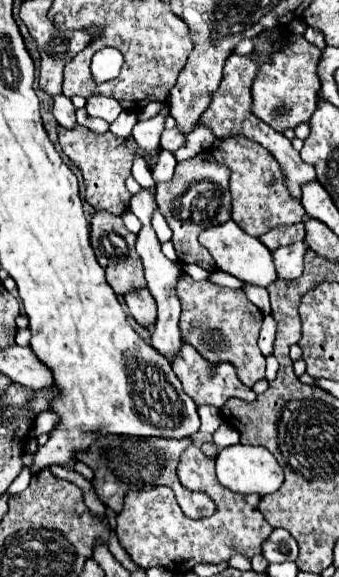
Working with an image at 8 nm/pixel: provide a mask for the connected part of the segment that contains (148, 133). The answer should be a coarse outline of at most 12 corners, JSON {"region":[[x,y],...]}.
{"region":[[169,99],[149,121],[133,127],[133,139],[151,157],[161,153]]}

